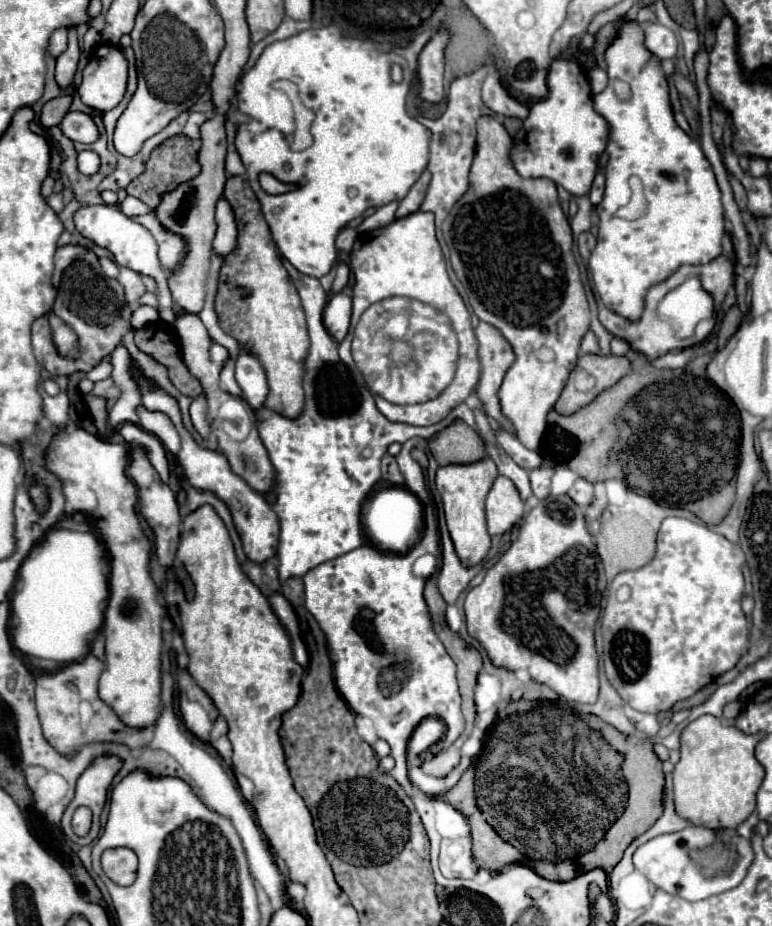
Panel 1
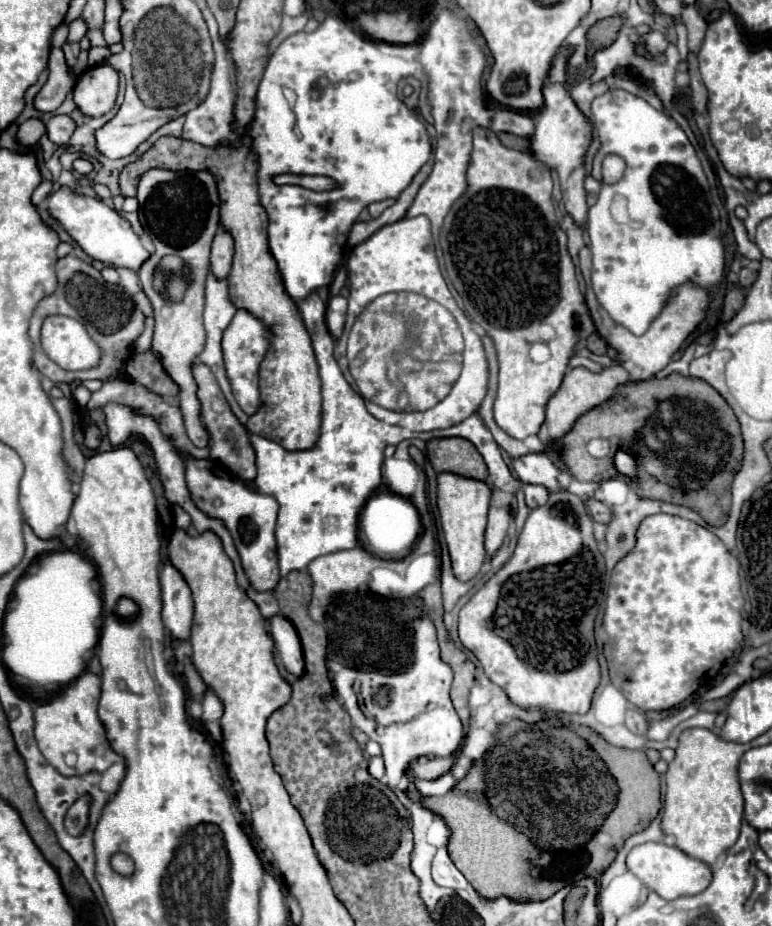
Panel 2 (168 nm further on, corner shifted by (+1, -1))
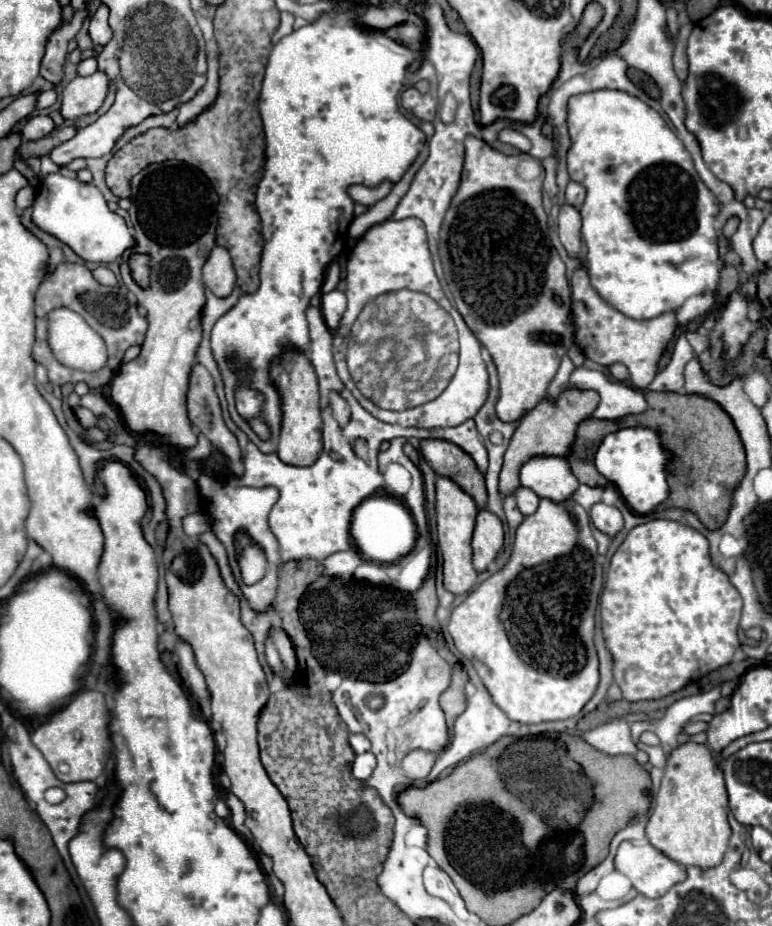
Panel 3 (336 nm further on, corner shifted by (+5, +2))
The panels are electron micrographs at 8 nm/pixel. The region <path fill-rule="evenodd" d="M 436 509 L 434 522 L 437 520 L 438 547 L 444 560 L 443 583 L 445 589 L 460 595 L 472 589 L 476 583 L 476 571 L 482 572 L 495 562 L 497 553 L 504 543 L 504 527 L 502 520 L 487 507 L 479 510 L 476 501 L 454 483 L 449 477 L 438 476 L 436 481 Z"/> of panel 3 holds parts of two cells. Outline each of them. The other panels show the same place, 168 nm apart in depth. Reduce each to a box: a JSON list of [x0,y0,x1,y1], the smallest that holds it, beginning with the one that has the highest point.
[[434,476,479,595],[472,507,504,572]]

